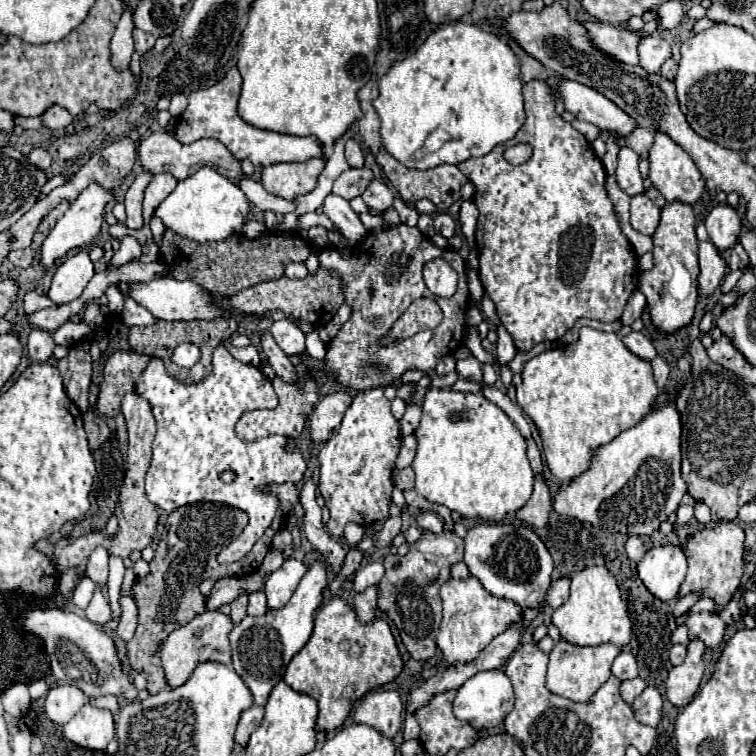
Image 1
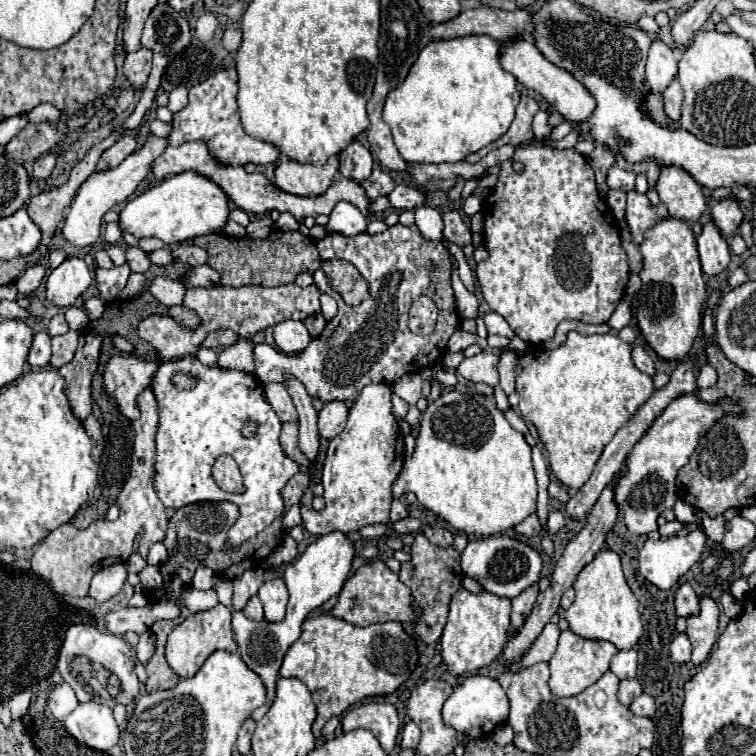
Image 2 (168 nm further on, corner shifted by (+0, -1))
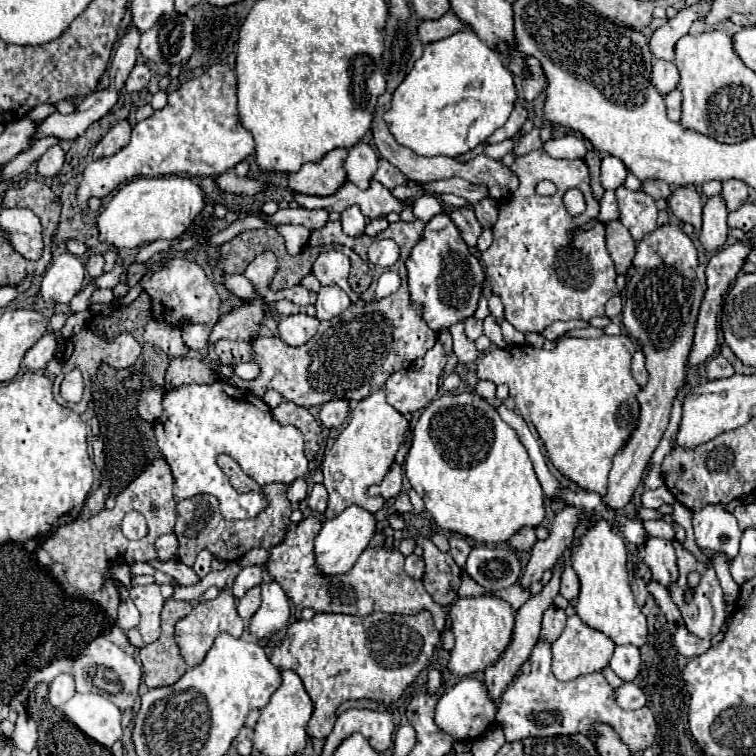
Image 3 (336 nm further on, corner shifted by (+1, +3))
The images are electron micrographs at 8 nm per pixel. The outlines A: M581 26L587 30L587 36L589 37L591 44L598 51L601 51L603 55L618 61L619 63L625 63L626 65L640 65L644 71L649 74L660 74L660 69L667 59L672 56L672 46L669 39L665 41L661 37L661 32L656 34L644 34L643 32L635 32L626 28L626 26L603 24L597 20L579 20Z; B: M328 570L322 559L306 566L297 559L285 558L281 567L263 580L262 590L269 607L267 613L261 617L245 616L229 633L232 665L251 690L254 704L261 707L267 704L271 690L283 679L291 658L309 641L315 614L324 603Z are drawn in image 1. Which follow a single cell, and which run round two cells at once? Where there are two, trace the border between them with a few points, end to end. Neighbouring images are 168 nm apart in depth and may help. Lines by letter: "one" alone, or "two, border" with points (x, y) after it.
A: two, border (643, 33), (637, 46), (638, 64)
B: two, border (307, 566), (285, 604), (278, 608), (269, 609)

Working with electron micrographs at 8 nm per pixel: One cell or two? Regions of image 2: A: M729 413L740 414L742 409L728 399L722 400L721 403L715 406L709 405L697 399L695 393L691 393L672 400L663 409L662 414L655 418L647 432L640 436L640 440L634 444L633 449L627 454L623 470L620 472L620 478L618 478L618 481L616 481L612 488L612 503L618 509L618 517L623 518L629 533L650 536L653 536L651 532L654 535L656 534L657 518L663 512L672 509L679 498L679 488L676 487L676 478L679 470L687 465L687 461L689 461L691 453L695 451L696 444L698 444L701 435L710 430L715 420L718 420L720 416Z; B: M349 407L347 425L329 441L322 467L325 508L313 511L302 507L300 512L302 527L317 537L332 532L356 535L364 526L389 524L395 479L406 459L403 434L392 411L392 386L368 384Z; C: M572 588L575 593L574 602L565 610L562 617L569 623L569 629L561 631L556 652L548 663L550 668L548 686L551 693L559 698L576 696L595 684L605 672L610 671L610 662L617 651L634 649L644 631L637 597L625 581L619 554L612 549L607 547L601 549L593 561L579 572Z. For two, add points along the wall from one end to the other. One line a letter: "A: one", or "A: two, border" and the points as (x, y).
A: one
B: one
C: two, border (569, 629), (581, 637), (608, 640), (618, 649)

